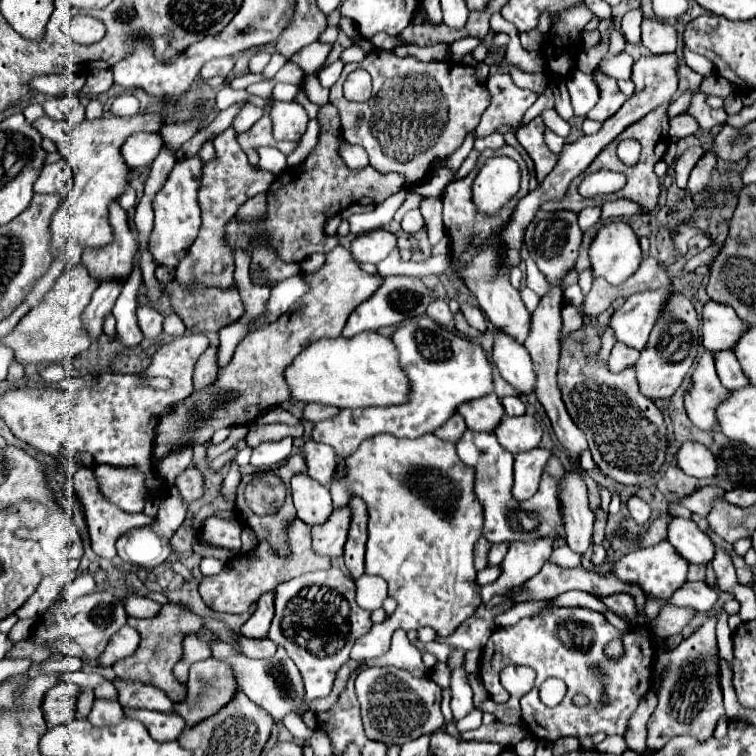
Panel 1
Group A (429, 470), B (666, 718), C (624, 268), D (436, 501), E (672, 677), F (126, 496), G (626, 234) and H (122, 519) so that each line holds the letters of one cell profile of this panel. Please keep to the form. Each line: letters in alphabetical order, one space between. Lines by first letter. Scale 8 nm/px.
A D
B E
C G
F
H

